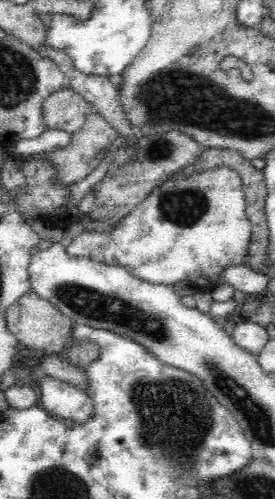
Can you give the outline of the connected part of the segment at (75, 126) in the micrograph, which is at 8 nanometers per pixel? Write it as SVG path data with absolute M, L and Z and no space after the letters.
M66 86L61 91L53 92L43 102L41 117L47 129L61 129L72 134L81 129L87 114L92 112L92 107L81 94Z

